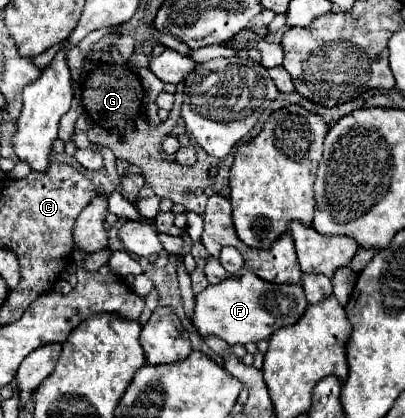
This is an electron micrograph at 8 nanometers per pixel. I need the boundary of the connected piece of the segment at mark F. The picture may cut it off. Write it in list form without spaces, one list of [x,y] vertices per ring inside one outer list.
[[[245,272],[241,278],[229,278],[229,280],[223,280],[221,284],[207,286],[195,298],[193,328],[201,336],[215,334],[231,346],[249,344],[249,342],[267,340],[279,326],[285,328],[299,322],[299,318],[305,314],[307,308],[309,308],[309,302],[305,298],[301,284],[273,286],[263,282],[261,278],[255,278],[255,274]]]

